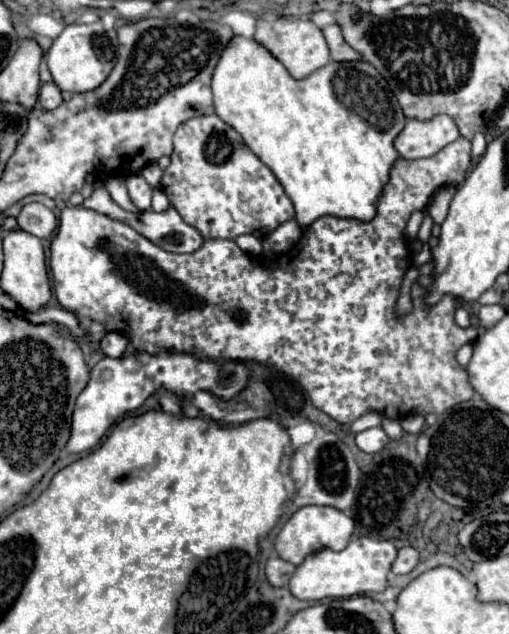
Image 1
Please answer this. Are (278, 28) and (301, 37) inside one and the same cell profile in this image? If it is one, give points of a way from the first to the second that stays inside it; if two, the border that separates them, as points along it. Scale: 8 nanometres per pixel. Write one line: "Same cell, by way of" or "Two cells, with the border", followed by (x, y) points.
Same cell, by way of (293, 31)

